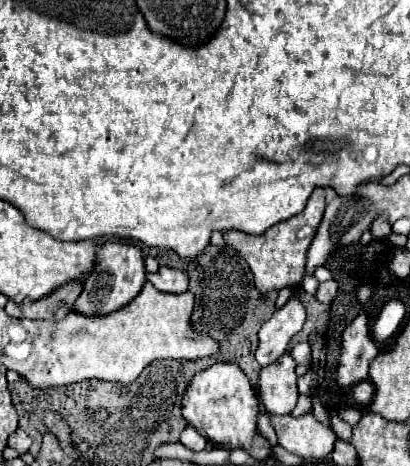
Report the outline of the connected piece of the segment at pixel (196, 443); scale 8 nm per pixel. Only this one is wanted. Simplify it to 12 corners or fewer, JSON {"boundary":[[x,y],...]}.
{"boundary":[[187,426],[179,442],[191,450],[203,450],[205,438]]}

